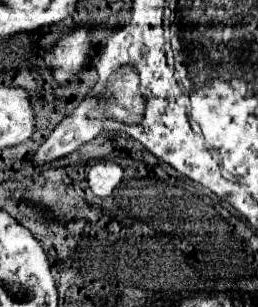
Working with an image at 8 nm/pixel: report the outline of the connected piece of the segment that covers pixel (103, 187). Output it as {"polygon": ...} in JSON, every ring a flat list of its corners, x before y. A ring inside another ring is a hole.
{"polygon":[[101,161,101,163,91,165,89,175,87,175,87,181,89,181,89,187,91,187,91,191,95,195,107,197,119,185,121,177,123,177,123,169,117,163]]}

